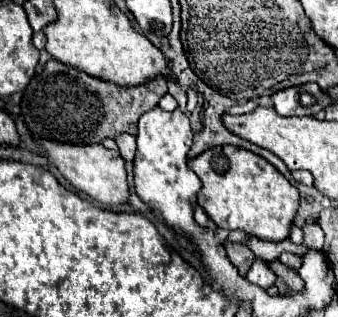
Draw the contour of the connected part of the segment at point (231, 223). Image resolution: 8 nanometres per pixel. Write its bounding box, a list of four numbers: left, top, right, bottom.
[188,145,300,241]

